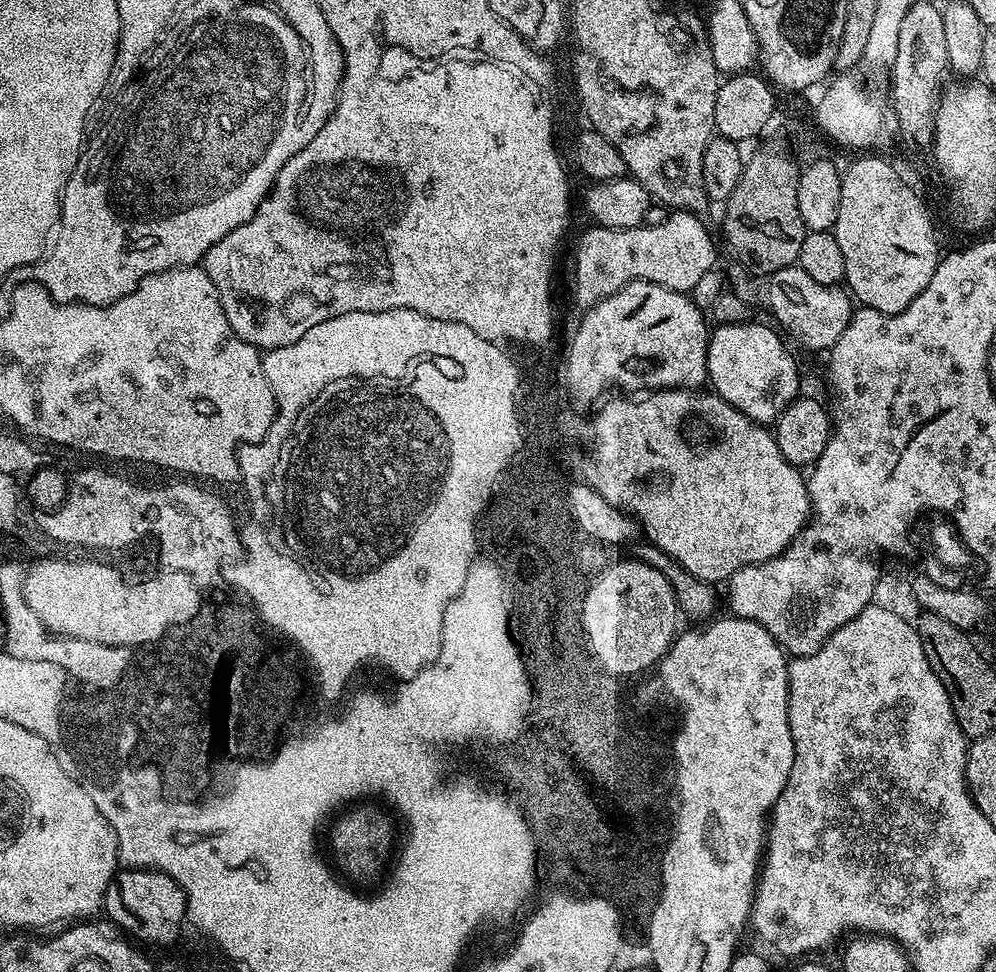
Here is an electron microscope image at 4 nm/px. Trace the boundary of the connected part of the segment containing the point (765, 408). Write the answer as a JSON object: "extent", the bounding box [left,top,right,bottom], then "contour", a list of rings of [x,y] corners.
{"extent":[708,323,801,426],"contour":[[[752,323],[722,324],[711,329],[708,337],[708,380],[716,395],[730,402],[730,406],[756,423],[768,426],[791,400],[797,399],[801,391],[800,372],[796,369],[795,358],[780,341],[781,333],[775,327]]]}

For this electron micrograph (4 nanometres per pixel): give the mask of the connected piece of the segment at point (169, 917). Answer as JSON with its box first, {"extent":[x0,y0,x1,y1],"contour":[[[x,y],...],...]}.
{"extent":[103,868,188,940],"contour":[[[130,868],[117,871],[104,892],[103,911],[113,925],[134,930],[143,938],[168,940],[176,930],[181,913],[188,906],[188,897],[184,889],[168,872],[158,872],[151,868]]]}

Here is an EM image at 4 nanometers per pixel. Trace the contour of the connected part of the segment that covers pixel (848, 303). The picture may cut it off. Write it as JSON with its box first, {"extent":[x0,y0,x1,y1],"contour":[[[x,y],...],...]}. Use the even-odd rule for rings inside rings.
{"extent":[766,266,854,353],"contour":[[[799,266],[783,268],[767,277],[766,304],[767,300],[772,307],[772,316],[777,320],[775,323],[785,333],[788,331],[806,347],[821,353],[831,350],[834,342],[842,338],[842,330],[846,330],[854,311],[853,297],[843,287],[814,282],[814,278]]]}

